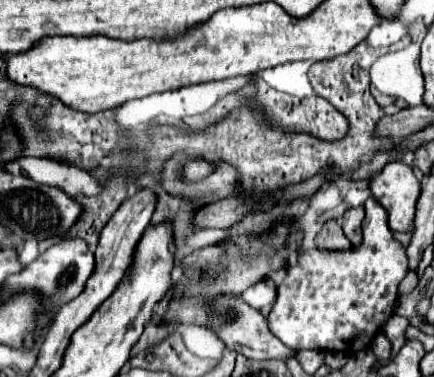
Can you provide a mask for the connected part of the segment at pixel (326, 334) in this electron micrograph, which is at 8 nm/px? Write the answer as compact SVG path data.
M375 197L365 201L365 219L363 219L363 245L351 251L319 251L309 249L301 251L297 265L289 265L285 281L279 285L277 301L269 313L269 327L287 347L317 349L317 351L361 351L367 347L381 325L393 315L397 301L397 287L407 275L407 255L405 249L393 239L393 231L387 225L387 211L377 203Z

